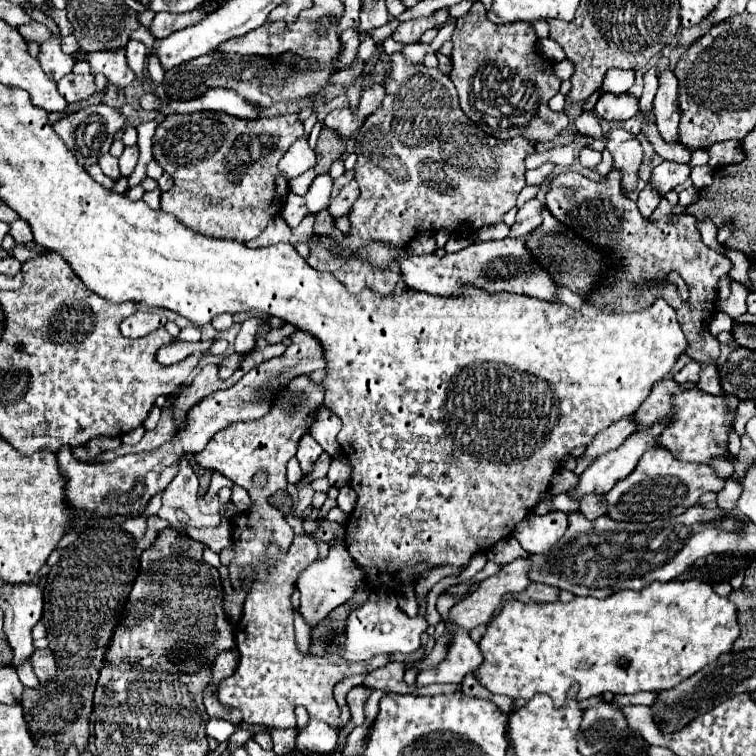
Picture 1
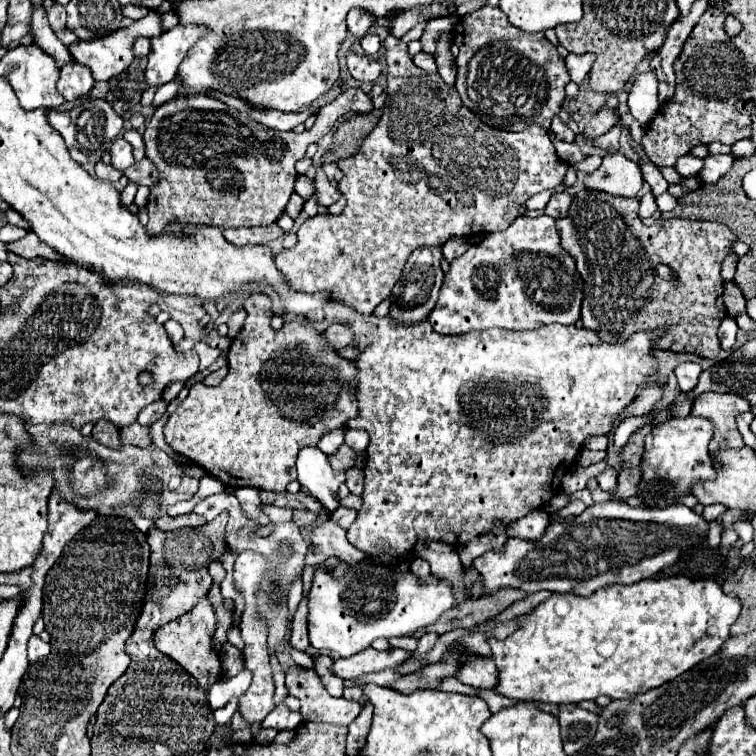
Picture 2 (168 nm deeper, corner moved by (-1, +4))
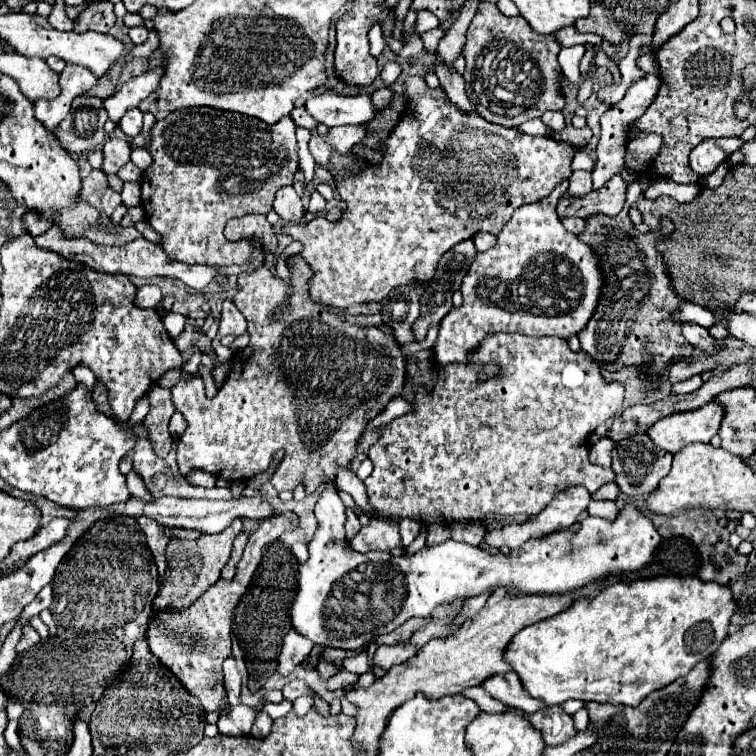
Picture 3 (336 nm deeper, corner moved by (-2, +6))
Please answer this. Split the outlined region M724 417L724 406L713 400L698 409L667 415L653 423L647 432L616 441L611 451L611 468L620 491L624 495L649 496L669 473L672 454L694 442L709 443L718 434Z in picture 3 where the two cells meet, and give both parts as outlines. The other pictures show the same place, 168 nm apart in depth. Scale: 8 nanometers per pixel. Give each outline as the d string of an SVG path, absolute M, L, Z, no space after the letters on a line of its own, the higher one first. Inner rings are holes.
M713 400L704 407L658 419L646 433L655 445L675 454L694 442L709 443L718 434L724 417L724 406Z
M646 432L616 441L612 450L612 472L616 475L616 485L624 495L649 496L652 491L657 490L659 482L672 467L672 453L655 445Z

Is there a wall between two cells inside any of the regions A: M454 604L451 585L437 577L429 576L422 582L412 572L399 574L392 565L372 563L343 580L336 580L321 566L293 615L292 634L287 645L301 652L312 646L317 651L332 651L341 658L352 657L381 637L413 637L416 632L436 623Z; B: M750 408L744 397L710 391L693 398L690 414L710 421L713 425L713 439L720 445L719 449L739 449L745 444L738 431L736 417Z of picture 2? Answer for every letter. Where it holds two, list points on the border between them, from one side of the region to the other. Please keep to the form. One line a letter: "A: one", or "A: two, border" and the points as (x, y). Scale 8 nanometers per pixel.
A: two, border (308, 593), (307, 631), (310, 645)
B: one

